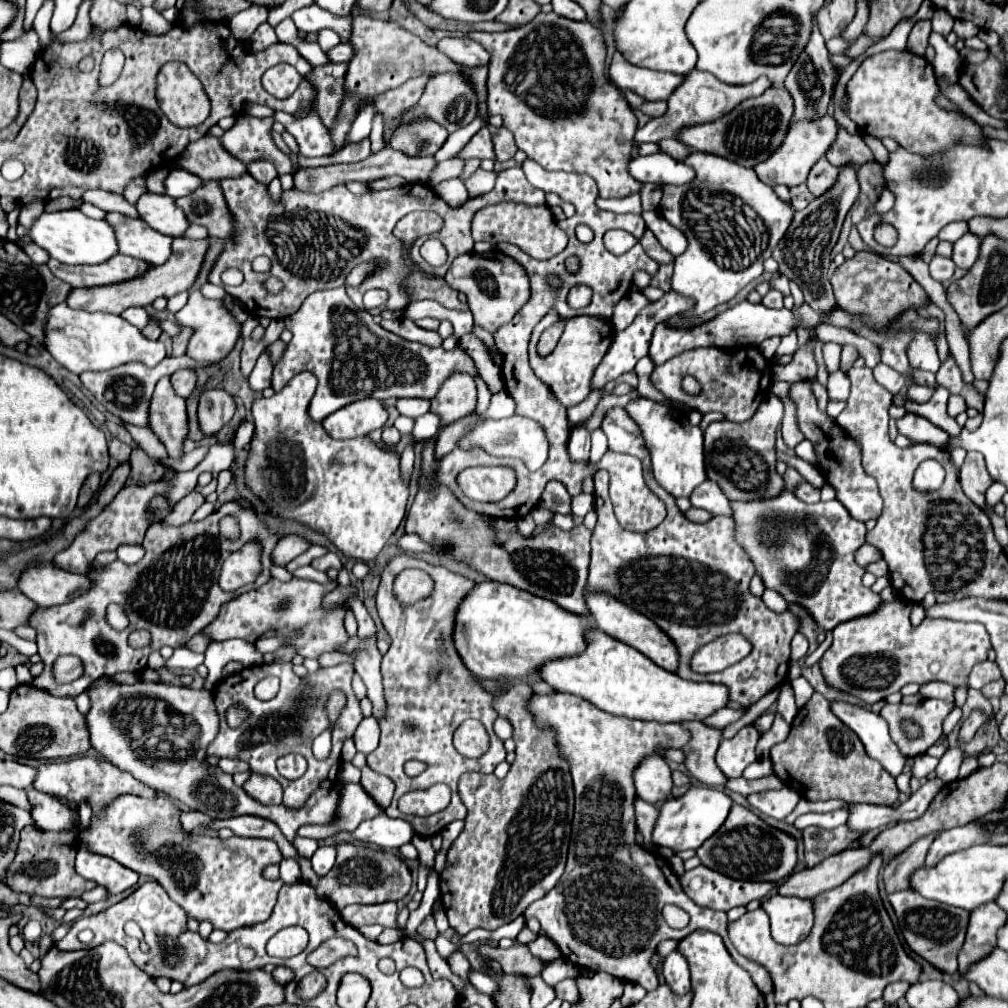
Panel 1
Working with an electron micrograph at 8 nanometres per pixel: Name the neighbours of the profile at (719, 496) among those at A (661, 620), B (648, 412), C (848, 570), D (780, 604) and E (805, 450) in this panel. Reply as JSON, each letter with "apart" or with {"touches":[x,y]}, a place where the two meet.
{"A":{"touches":[724,515]},"B":{"touches":[696,487]},"C":{"touches":[732,508]},"D":"apart","E":"apart"}

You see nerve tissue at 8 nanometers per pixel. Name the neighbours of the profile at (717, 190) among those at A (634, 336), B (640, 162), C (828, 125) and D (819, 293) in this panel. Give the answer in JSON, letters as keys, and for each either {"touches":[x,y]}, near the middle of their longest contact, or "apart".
{"A":{"touches":[681,295]},"B":{"touches":[686,184]},"C":{"touches":[761,179]},"D":{"touches":[784,234]}}

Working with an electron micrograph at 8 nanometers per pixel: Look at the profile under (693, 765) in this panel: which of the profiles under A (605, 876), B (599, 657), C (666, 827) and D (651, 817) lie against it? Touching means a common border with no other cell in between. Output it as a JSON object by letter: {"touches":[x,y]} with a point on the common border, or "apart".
{"A":{"touches":[690,733]},"B":{"touches":[692,720]},"C":{"touches":[709,786]},"D":"apart"}

